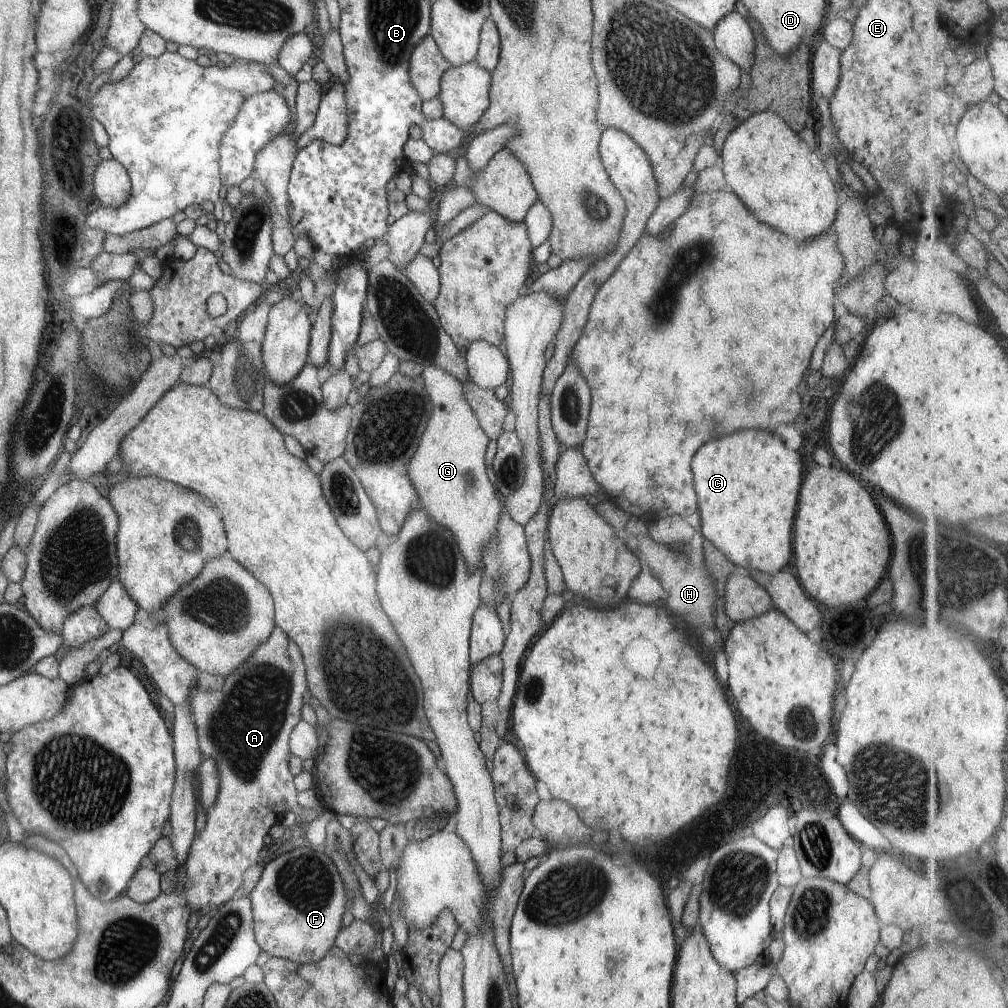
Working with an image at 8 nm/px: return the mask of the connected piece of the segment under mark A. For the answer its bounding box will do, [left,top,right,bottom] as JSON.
[183,625,322,916]

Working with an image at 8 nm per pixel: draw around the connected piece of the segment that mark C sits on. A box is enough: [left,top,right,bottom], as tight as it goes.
[691,428,803,574]

